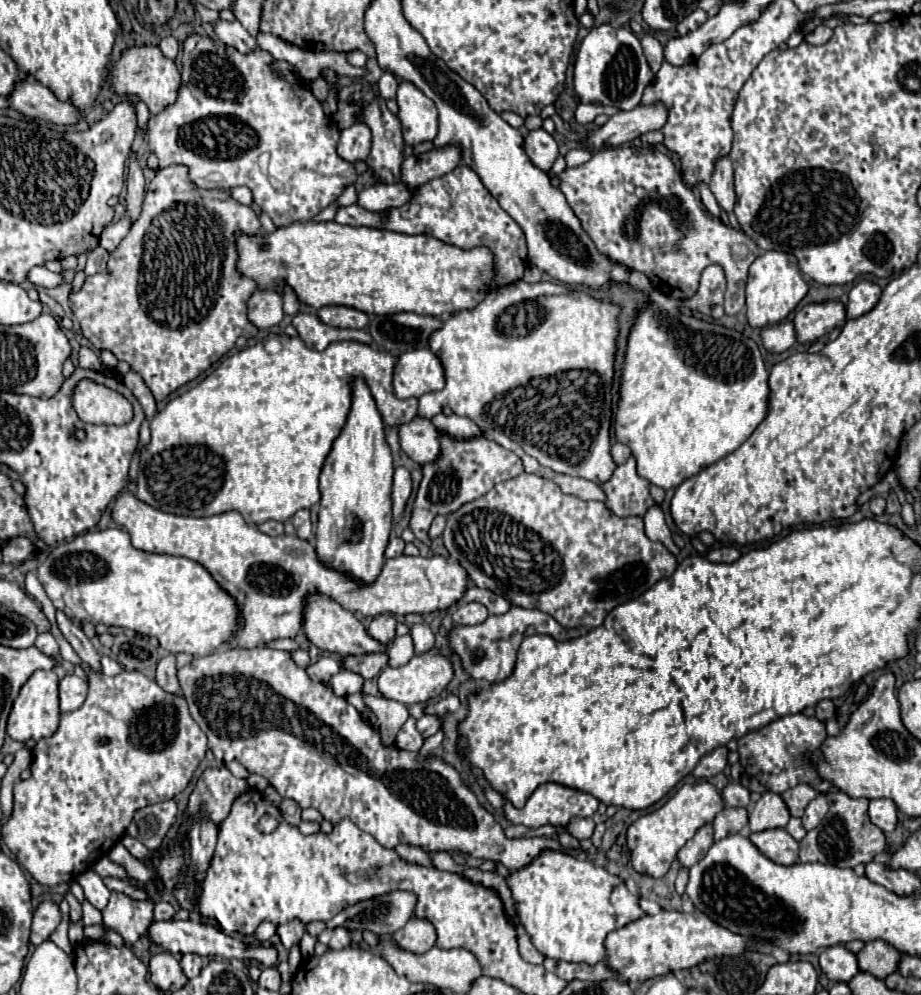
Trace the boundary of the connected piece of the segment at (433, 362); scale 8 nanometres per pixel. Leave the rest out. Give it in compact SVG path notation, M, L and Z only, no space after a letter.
M416 348L398 356L394 366L394 394L404 398L420 398L426 392L442 390L444 376L440 360L428 348Z

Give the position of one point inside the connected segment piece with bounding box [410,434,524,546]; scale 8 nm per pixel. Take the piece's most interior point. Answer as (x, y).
(465, 470)

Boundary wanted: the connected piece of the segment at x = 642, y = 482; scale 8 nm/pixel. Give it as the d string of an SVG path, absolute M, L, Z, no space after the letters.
M630 458L626 464L620 464L612 478L602 484L608 500L606 506L620 518L626 516L644 516L654 500L650 496L650 482L636 472L636 460Z

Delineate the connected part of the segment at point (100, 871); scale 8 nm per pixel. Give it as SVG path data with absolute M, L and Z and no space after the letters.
M100 858L100 860L94 864L94 872L96 872L98 876L102 876L102 878L106 878L106 876L114 876L114 878L122 878L122 880L128 878L126 870L124 870L122 866L114 864L114 862L108 860L108 858Z

